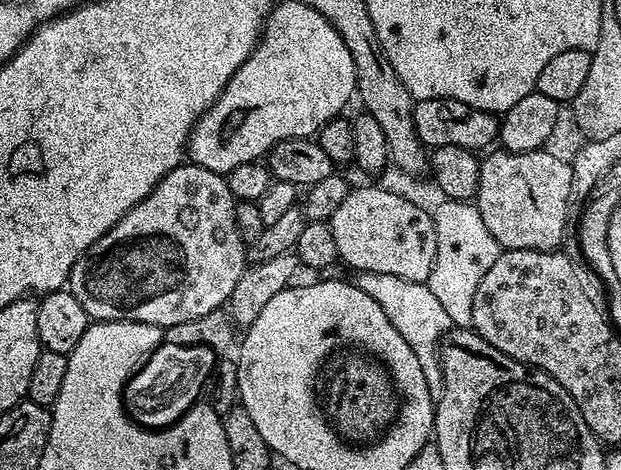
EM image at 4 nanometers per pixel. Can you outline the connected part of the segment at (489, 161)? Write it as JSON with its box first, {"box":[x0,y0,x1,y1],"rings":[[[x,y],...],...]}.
{"box":[474,149,572,251],"rings":[[[496,149],[488,154],[480,159],[478,189],[474,202],[478,213],[482,213],[482,222],[485,223],[486,229],[490,229],[490,233],[494,233],[494,241],[498,241],[505,251],[514,249],[557,250],[564,242],[566,234],[564,226],[570,219],[568,203],[572,181],[571,162],[554,157],[547,149],[527,151],[526,153]]]}

